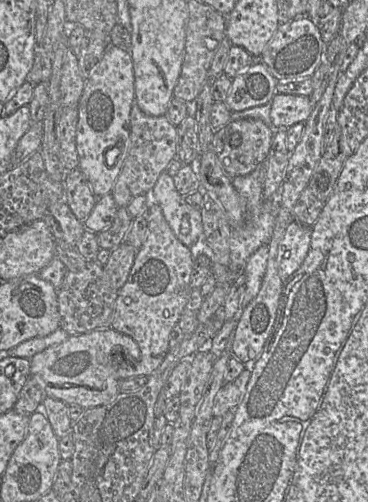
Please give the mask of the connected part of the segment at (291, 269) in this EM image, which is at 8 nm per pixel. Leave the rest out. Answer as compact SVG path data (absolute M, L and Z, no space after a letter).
M293 220L287 226L278 244L279 273L285 280L291 277L304 262L310 249L312 228Z

